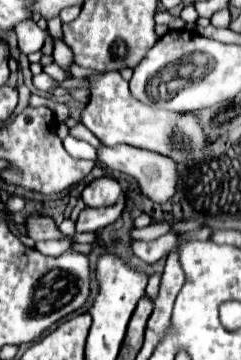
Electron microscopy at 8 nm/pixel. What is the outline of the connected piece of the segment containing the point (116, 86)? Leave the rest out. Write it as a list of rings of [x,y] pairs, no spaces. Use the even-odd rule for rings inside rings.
[[[104,72],[104,74],[90,74],[86,76],[90,86],[90,102],[82,110],[80,122],[104,144],[130,144],[144,150],[154,150],[164,156],[174,158],[176,162],[188,162],[192,158],[202,158],[206,154],[206,140],[194,116],[188,114],[174,114],[162,112],[154,108],[146,108],[138,104],[130,96],[128,82],[118,72]]]

